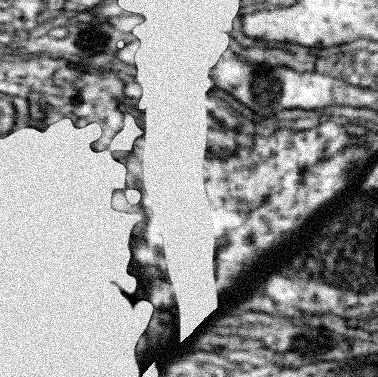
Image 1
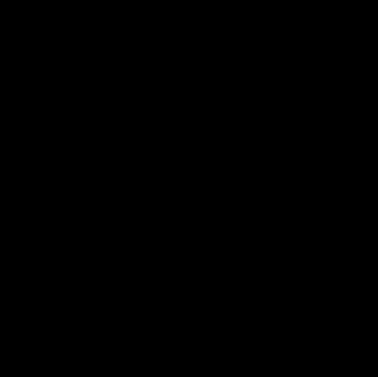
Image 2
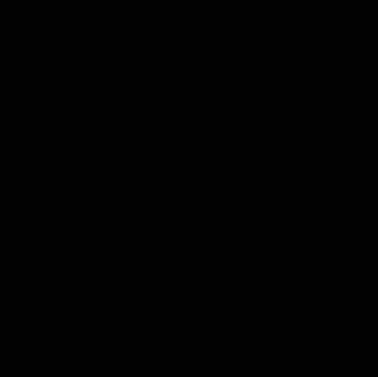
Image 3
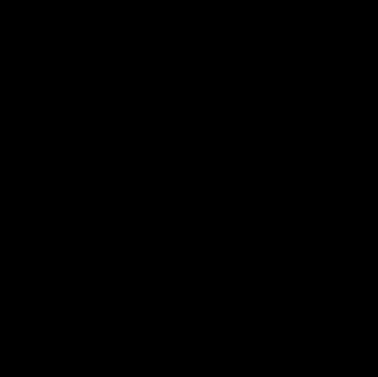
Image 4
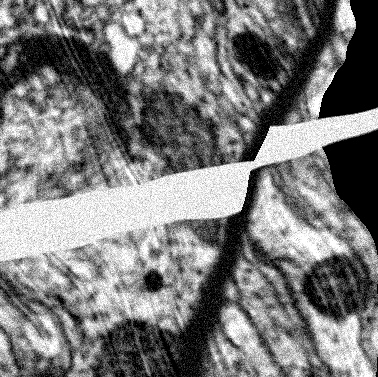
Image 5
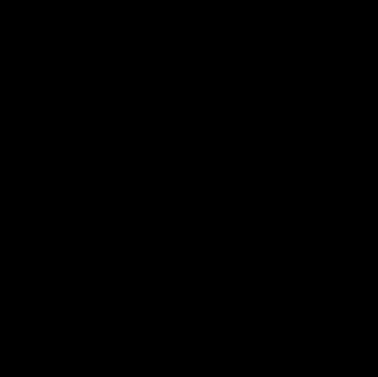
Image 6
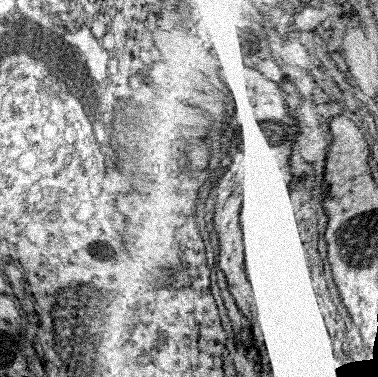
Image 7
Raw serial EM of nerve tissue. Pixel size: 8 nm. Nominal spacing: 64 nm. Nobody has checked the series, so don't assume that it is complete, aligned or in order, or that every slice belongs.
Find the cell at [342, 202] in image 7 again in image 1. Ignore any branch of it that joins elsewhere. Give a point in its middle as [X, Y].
[332, 15]

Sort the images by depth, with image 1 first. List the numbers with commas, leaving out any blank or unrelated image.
1, 5, 7

